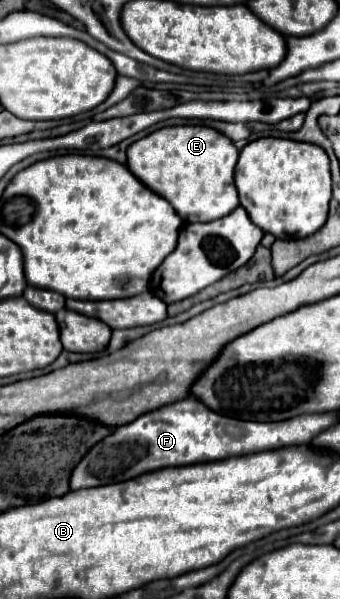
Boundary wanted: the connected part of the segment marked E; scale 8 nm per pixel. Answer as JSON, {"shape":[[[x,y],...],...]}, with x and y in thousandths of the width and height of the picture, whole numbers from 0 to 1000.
{"shape":[[[485,210],[374,247],[379,284],[497,334],[538,371],[621,371],[703,344],[685,301],[703,250],[685,234],[615,210]]]}

